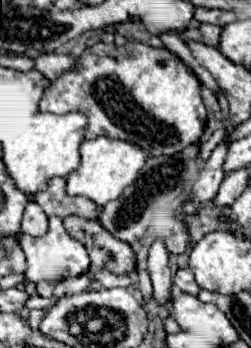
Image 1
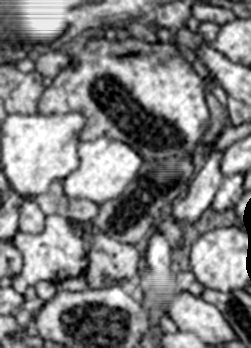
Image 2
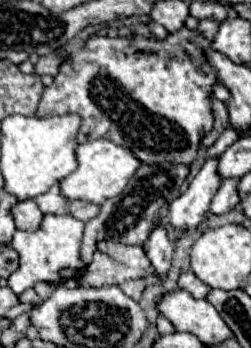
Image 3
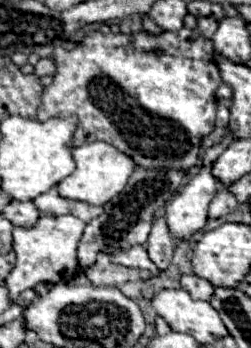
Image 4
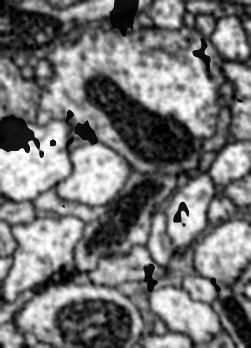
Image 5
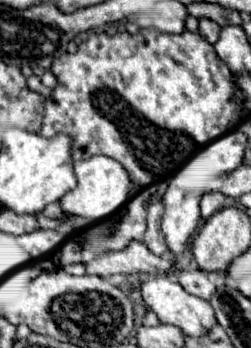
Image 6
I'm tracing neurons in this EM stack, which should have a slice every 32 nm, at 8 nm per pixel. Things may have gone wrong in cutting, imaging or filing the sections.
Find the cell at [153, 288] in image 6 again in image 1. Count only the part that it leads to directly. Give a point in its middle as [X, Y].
[204, 319]

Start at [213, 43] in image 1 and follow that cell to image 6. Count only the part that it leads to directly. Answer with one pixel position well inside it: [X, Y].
[210, 30]

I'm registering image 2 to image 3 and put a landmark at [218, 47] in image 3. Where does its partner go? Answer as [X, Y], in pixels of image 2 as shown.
[218, 47]

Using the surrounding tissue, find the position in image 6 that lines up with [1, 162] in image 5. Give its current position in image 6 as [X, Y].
[7, 171]

